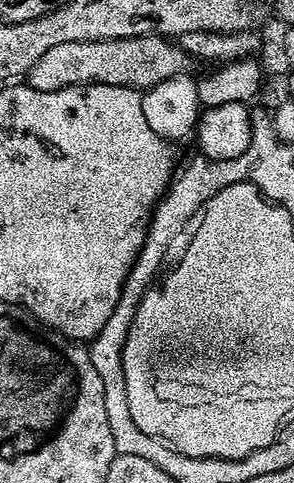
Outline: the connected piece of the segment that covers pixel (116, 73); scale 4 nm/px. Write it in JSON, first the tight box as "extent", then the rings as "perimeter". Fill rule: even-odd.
{"extent":[26,35,190,91],"perimeter":[[[139,35],[129,39],[99,39],[98,41],[66,41],[63,45],[54,45],[29,69],[26,76],[27,86],[39,91],[57,91],[63,87],[77,87],[83,83],[101,83],[102,85],[122,85],[137,89],[149,89],[159,82],[183,75],[189,70],[190,58],[171,38],[162,35]]]}

